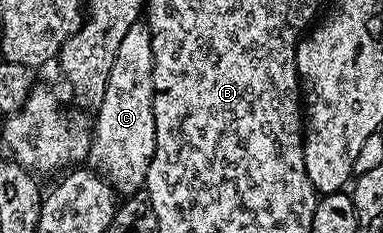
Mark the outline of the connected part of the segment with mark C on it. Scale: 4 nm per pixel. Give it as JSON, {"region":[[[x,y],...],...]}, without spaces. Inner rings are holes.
{"region":[[[140,21],[133,25],[133,29],[129,29],[129,33],[125,33],[125,37],[121,41],[121,45],[117,48],[117,57],[113,57],[113,69],[109,69],[109,81],[105,85],[105,97],[100,101],[97,110],[94,112],[95,123],[93,119],[93,134],[91,137],[91,150],[89,159],[92,164],[100,172],[105,173],[106,180],[114,187],[120,196],[130,197],[140,190],[147,182],[147,170],[151,164],[151,158],[155,152],[155,122],[153,121],[153,97],[155,90],[153,89],[153,41],[151,40],[151,30],[148,29],[146,22]]]}

